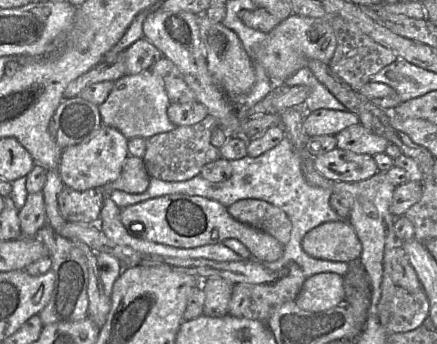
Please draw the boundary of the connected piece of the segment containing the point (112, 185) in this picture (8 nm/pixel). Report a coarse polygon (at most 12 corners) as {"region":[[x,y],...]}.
{"region":[[129,155],[119,177],[105,185],[113,190],[140,194],[150,176],[142,158]]}

